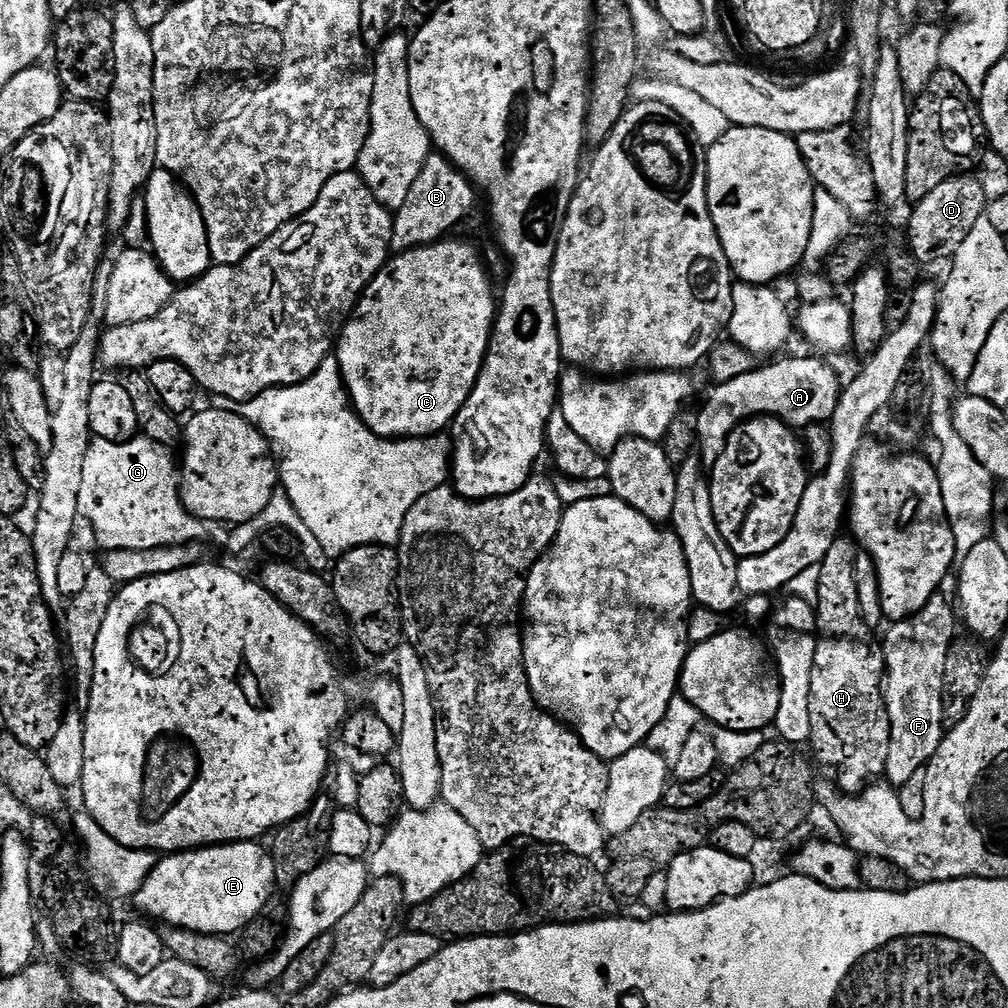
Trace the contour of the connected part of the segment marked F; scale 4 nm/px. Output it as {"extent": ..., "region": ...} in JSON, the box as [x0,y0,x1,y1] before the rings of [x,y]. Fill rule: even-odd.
{"extent":[882,594,958,786],"region":[[[937,594],[920,612],[907,620],[898,620],[882,636],[884,650],[884,705],[890,718],[890,746],[886,754],[884,776],[887,783],[899,786],[910,782],[919,768],[927,769],[928,761],[946,735],[942,710],[942,678],[946,674],[946,654],[957,639],[958,612]]]}

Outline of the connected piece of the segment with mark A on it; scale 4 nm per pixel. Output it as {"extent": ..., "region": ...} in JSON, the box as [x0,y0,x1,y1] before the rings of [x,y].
{"extent":[696,357,842,470],"region":[[[779,357],[767,363],[768,366],[753,368],[741,377],[713,387],[708,402],[696,414],[698,459],[701,464],[708,460],[708,470],[715,465],[712,460],[718,462],[729,434],[748,419],[780,419],[796,430],[831,421],[842,391],[842,380],[836,377],[835,370],[820,360],[786,357]]]}

